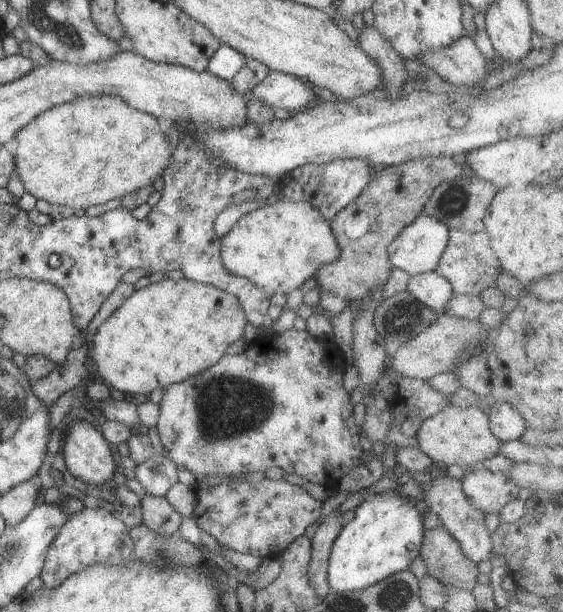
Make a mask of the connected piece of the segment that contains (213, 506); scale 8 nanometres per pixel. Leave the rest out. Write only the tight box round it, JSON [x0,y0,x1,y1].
[191,474,322,559]

